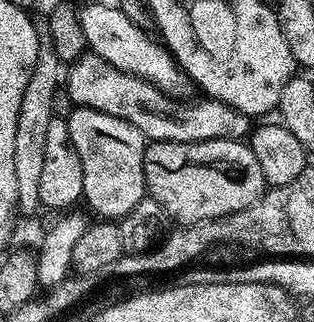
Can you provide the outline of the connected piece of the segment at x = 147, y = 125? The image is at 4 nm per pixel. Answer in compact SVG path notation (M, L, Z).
M87 53L82 55L76 62L69 64L67 73L64 75L64 86L68 97L72 97L75 107L87 107L96 109L100 113L108 113L112 117L120 117L120 121L128 121L147 140L160 143L199 143L209 139L237 139L245 140L252 130L251 120L244 113L224 105L220 101L209 97L194 97L187 101L185 98L175 98L167 95L156 85L149 83L146 79L136 77L132 73L124 73L116 69L108 61L101 59L99 55Z

